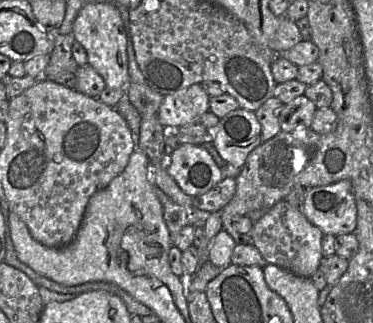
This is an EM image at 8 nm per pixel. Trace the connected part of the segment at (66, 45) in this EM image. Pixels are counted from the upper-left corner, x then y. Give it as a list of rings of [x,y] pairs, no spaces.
[[[70,34],[53,36],[53,50],[44,70],[43,78],[70,89],[75,89],[76,72],[79,65],[72,57],[72,45],[75,39]]]

